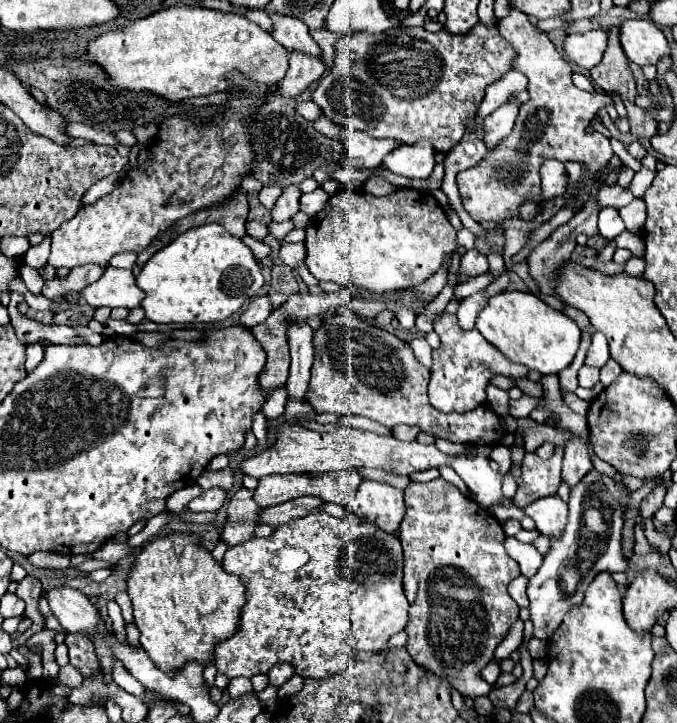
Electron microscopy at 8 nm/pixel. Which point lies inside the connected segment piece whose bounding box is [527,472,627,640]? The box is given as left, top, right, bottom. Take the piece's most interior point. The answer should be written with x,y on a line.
595,511

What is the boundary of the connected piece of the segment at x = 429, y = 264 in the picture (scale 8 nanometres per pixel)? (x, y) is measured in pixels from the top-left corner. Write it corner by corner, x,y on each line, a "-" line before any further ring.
413,188
389,196
339,190
305,228
305,264
317,280
355,286
371,292
405,290
425,282
447,252
455,250
457,230
429,192

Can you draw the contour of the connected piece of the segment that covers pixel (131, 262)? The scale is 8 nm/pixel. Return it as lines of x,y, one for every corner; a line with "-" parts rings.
121,252
121,254
117,254
117,258
113,256
113,260
111,260
111,266
115,266
115,268
127,268
127,270
131,270
131,268
135,266
135,260
137,260
137,254
135,254
135,252

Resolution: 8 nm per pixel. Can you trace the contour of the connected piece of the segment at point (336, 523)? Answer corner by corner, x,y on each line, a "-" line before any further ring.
317,512
317,514
307,514
303,518
295,518
283,526
279,526
271,536
267,538
253,538
249,542
241,542
237,546
231,546
227,552
225,552
225,558
223,558
223,568
231,574
237,574
245,586
245,596
247,596
247,602
241,610
241,620
239,620
239,628
237,632
223,640
223,642
217,642
215,648
213,648
213,654
215,654
215,666
221,674
225,674
227,678
235,678
235,676
245,676
245,678
251,678
255,674
265,674
275,662
289,662
295,672
303,678
325,678
333,672
339,672
343,668
347,668
349,660
355,656
355,652
359,650
367,650
367,652
377,652
381,650
389,638
397,632
401,632
405,626
407,626
407,620
409,620
409,602
403,594
403,548
399,544
399,538
397,534
387,534
383,530
379,530
379,526
375,526
373,522
363,522
363,524
357,524
357,522
349,522
349,520
339,520
335,516
329,516
325,512

